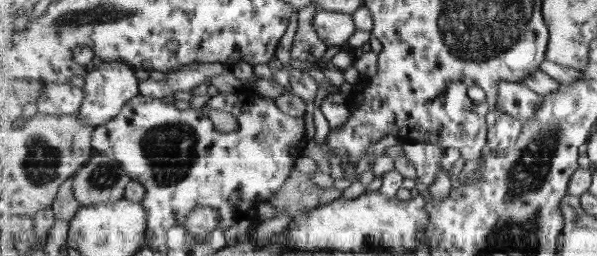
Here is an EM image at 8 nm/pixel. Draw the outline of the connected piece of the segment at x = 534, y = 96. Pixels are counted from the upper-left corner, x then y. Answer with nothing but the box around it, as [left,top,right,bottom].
[496,81,545,121]

